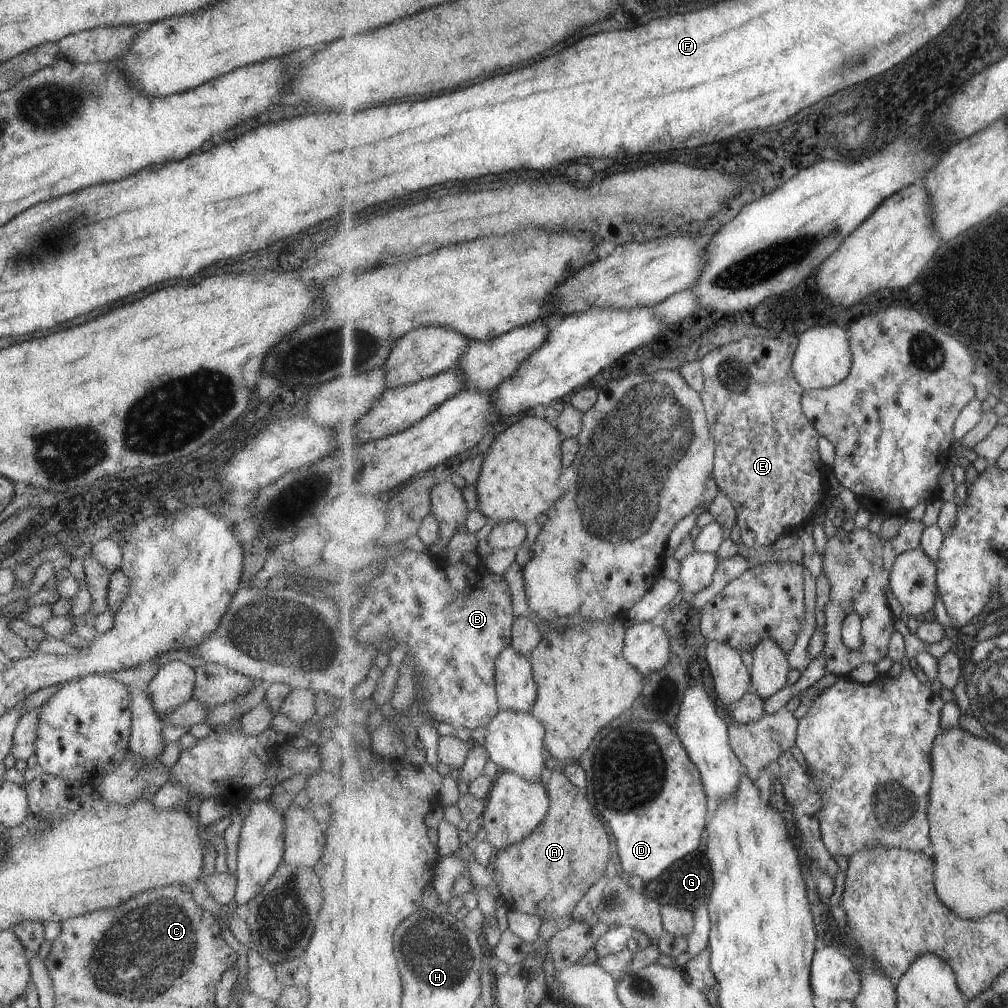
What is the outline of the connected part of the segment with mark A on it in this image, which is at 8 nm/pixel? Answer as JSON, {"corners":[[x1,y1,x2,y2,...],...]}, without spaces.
{"corners":[[559,769,552,772,547,786,551,808,543,823,539,824,527,838,506,849,495,851,494,861,491,863,500,896,505,898,511,908,543,918,541,936,538,939,538,943,542,944,548,942,557,931,574,923,575,907,588,893,589,888,605,874,607,862,611,858,611,838,599,816,593,812,593,806,583,791,572,784,570,778]]}

